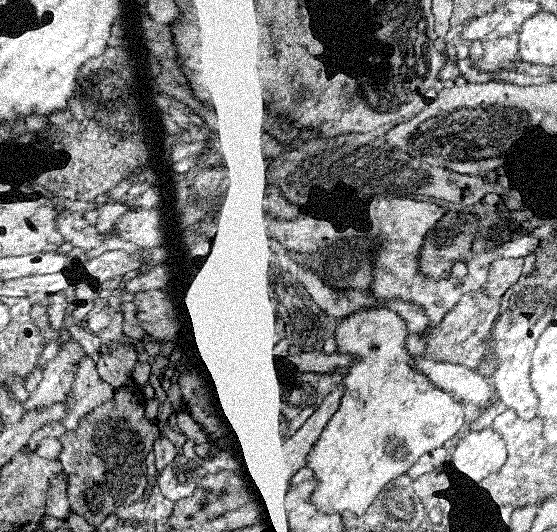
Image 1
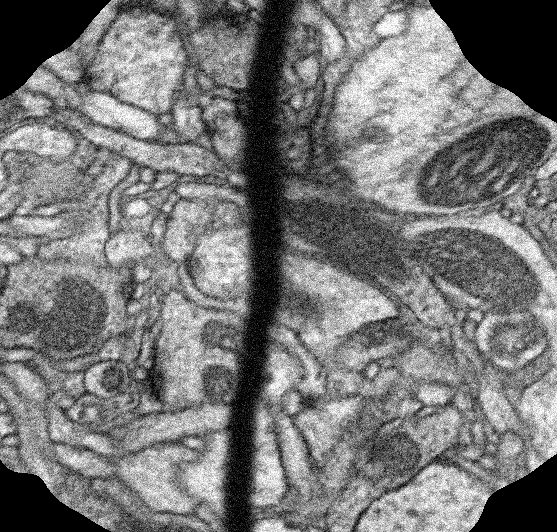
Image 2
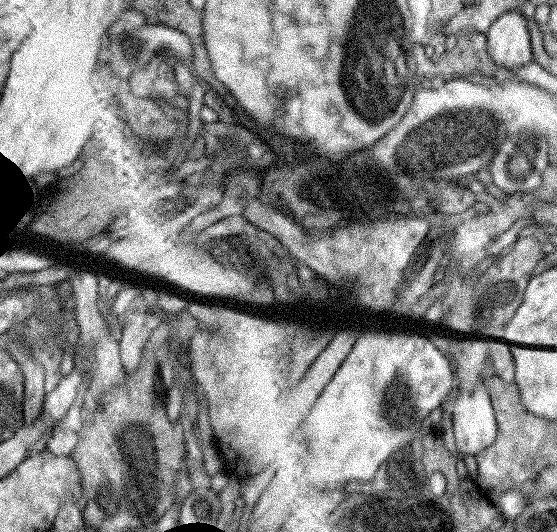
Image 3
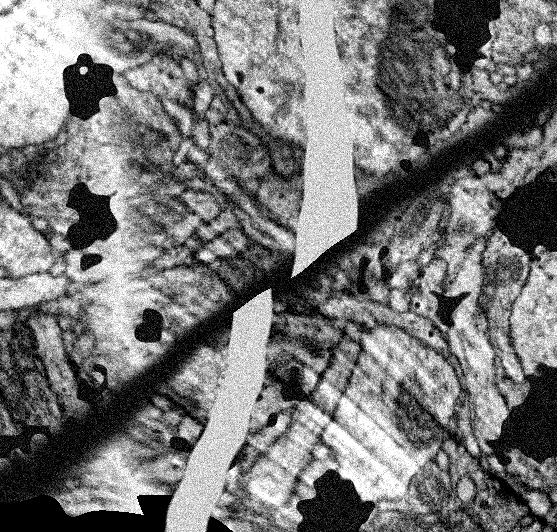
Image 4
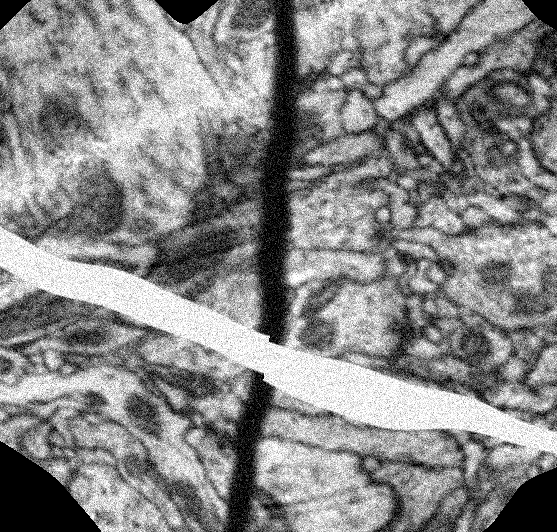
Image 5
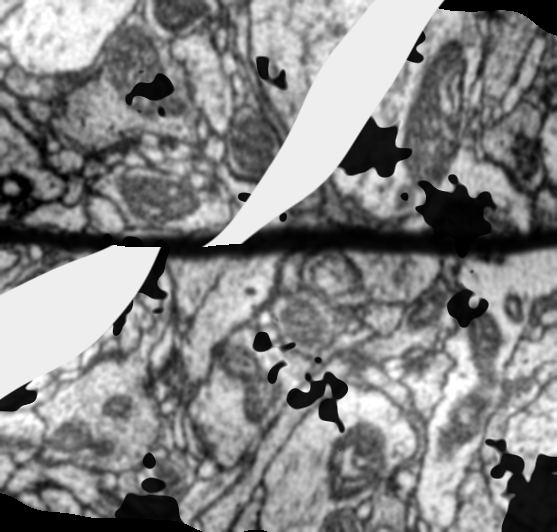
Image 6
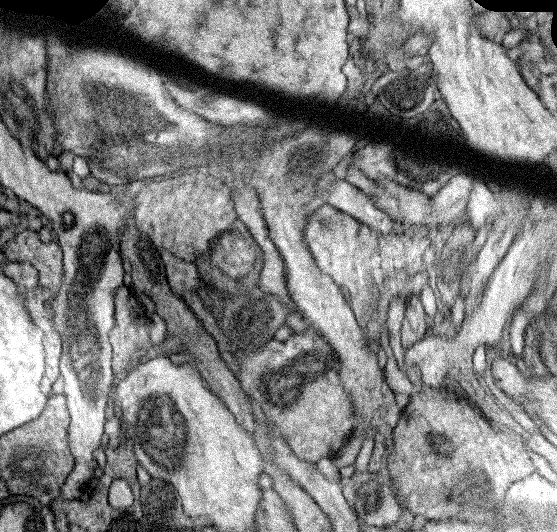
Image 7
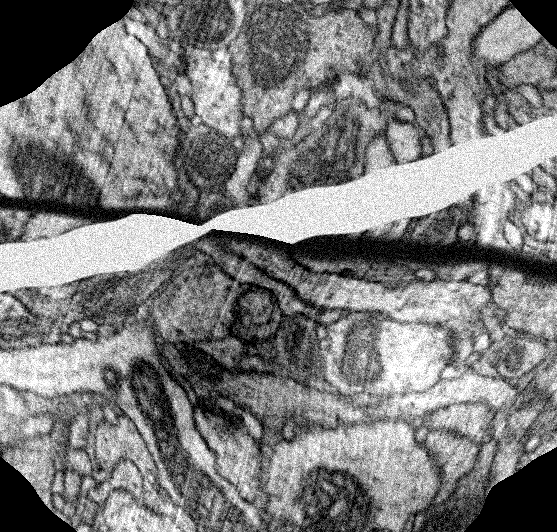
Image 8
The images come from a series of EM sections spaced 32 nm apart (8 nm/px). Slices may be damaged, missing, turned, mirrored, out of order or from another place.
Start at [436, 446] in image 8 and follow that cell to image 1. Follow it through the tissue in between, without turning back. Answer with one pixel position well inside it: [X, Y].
[297, 521]

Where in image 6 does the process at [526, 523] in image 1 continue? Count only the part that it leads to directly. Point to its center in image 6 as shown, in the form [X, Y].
[494, 312]

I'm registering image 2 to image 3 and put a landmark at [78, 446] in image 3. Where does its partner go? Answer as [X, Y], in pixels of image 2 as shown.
[19, 263]

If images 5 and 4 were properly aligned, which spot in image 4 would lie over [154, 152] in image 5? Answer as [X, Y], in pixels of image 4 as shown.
[295, 95]

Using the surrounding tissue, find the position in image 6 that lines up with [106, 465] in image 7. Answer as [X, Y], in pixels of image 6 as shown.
[405, 520]

